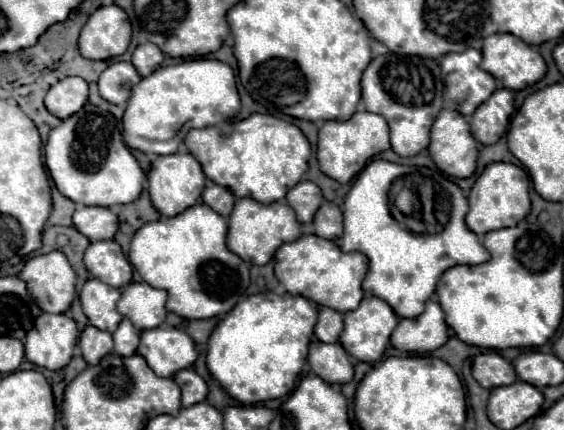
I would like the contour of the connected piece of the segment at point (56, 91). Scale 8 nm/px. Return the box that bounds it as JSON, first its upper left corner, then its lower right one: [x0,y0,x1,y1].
[45,77,87,119]

